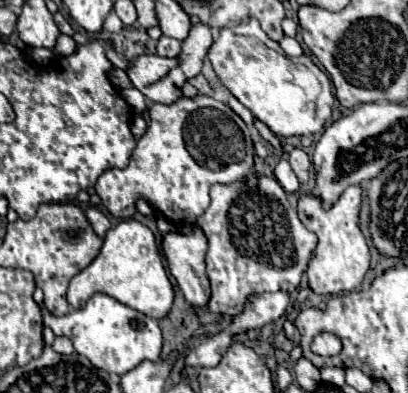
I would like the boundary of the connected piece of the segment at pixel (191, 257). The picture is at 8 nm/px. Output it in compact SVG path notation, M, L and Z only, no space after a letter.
M194 228L188 236L170 232L164 236L162 248L168 258L170 272L178 280L186 302L194 308L204 308L210 300L210 282L204 264L208 240L204 232L200 228Z

